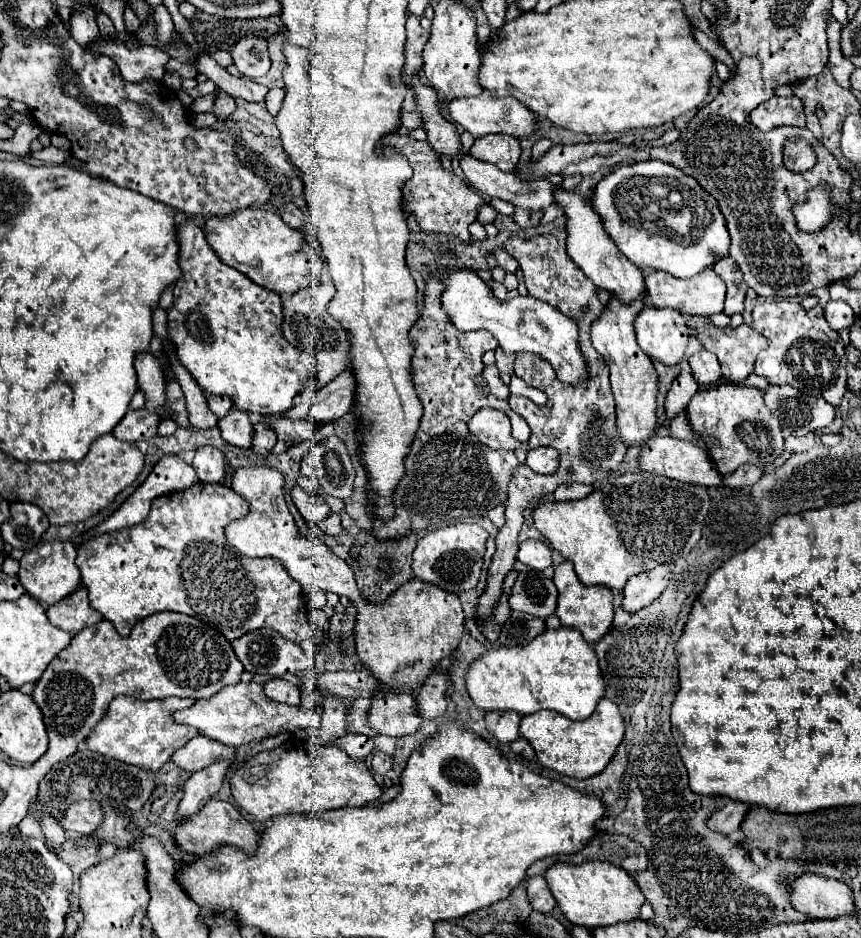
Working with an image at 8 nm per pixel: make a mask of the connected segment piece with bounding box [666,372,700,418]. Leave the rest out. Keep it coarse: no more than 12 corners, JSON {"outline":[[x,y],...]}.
{"outline":[[680,372],[666,396],[666,418],[684,410],[698,392],[690,372]]}

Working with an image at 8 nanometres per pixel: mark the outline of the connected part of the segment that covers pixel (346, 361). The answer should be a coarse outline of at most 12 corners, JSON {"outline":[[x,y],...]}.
{"outline":[[334,282],[284,304],[284,338],[316,372],[282,416],[310,420],[310,400],[350,368],[348,332],[332,320]]}

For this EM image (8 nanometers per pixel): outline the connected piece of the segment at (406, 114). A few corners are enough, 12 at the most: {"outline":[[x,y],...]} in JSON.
{"outline":[[402,108],[400,122],[404,128],[420,128],[420,116]]}

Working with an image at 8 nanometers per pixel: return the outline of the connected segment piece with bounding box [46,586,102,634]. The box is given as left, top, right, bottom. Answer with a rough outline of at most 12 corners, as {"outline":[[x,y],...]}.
{"outline":[[80,586],[46,610],[48,620],[76,634],[94,626],[102,614]]}

